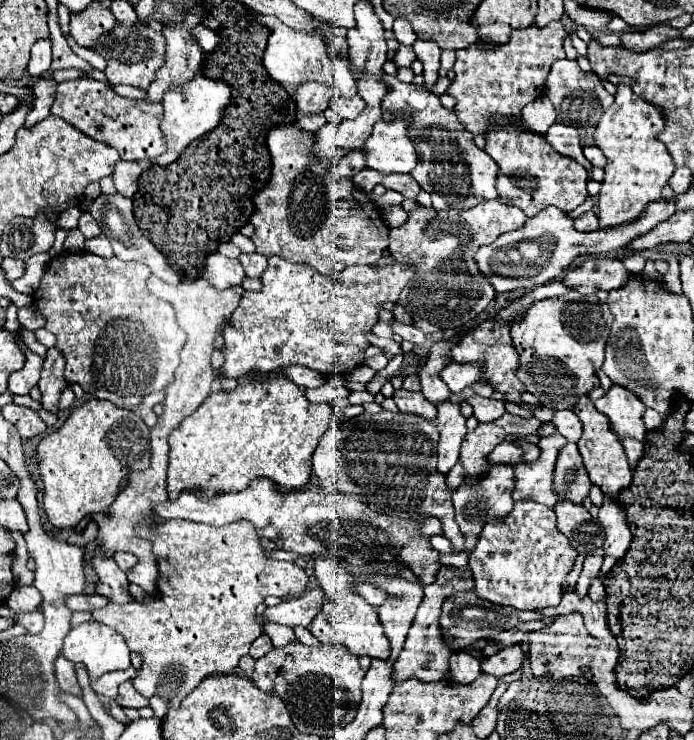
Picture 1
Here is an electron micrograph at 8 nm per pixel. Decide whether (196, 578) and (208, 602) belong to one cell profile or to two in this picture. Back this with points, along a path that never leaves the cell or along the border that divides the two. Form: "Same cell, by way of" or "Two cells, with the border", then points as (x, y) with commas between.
Same cell, by way of (201, 590)

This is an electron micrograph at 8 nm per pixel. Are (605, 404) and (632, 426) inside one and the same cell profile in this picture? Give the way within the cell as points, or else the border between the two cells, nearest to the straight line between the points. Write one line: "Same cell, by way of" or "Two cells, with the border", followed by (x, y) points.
Same cell, by way of (616, 418)

